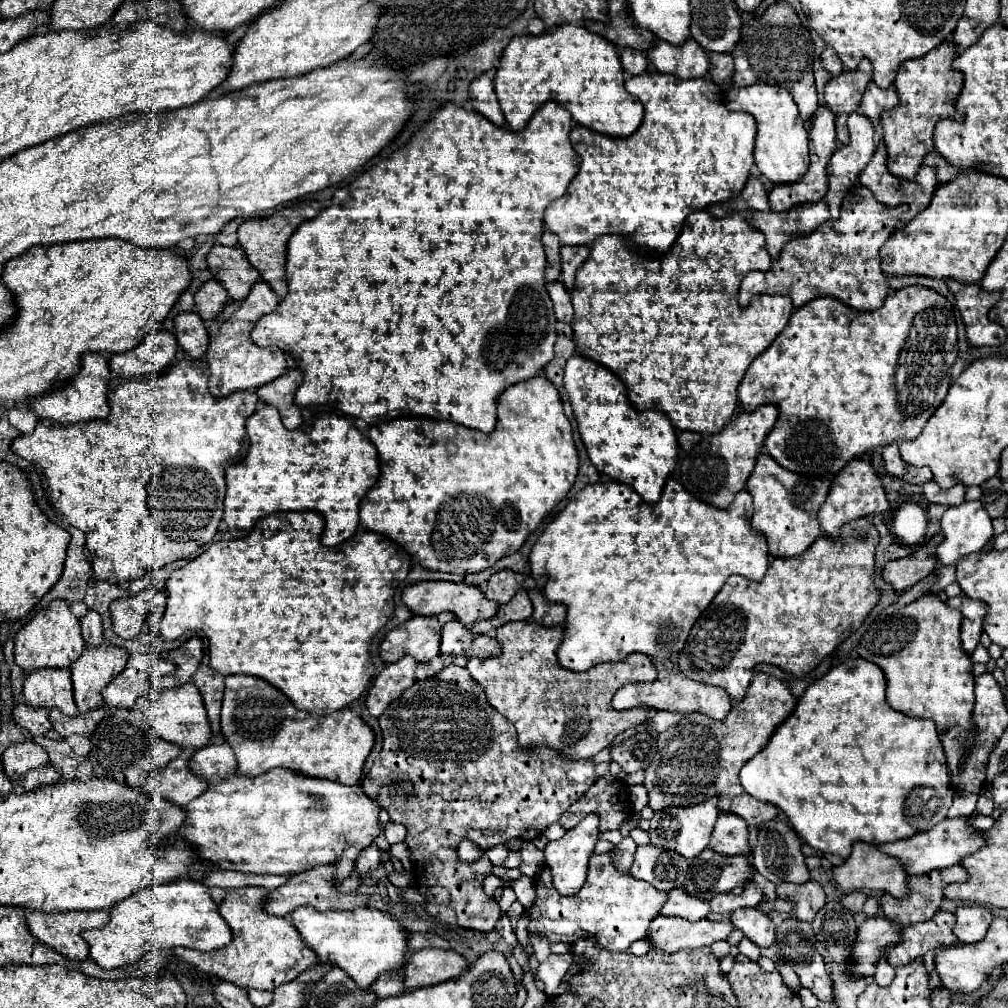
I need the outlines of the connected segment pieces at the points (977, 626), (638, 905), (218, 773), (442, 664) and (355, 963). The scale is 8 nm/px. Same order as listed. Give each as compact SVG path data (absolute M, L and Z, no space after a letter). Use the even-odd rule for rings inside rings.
M965 595L947 599L949 607L955 607L963 613L961 623L961 645L967 655L971 655L979 643L979 637L983 633L983 619L987 615L987 605L977 599L969 599Z
M611 853L591 855L587 881L575 897L563 897L557 893L547 867L537 875L535 885L537 897L533 907L523 911L529 917L529 933L543 935L549 943L575 943L577 939L593 937L601 949L609 951L627 951L631 943L643 939L649 931L651 919L657 917L657 911L667 899L667 893L657 891L653 885L633 879L629 873L619 873L613 865Z
M227 743L195 751L189 771L203 777L207 789L185 807L185 821L175 837L165 843L151 841L151 849L175 841L191 845L201 861L221 867L203 875L201 881L207 887L259 885L275 889L289 879L279 875L297 875L315 865L335 865L337 881L343 881L353 873L353 861L359 851L369 847L379 835L377 817L381 807L359 785L347 787L327 779L311 779L289 769L271 769L257 777L243 777L235 773L235 755Z
M439 655L439 657L435 657L435 659L427 661L427 663L419 663L417 669L415 669L415 679L417 679L417 681L425 681L425 679L429 679L429 677L437 677L437 673L439 673L441 669L449 667L449 665L453 663L453 659L455 659L455 657L451 657L451 655L449 655L449 657Z
M297 907L291 915L305 947L313 949L319 963L331 963L349 975L359 989L367 989L381 973L399 969L407 955L407 933L389 913L361 907L361 911L313 911Z

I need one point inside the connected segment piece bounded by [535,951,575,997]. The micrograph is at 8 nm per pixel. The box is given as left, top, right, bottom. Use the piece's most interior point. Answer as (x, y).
(551, 972)

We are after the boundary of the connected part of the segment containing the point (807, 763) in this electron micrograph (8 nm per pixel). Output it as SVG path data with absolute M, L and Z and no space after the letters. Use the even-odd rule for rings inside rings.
M859 657L843 661L841 665L833 667L827 675L823 675L821 679L817 679L813 685L807 687L805 695L799 699L795 711L777 727L777 731L769 739L767 747L743 765L741 785L751 797L755 797L759 801L773 803L775 807L779 807L789 817L789 821L795 827L795 831L799 833L799 837L805 839L813 849L837 853L843 859L849 857L851 843L855 843L855 841L867 841L867 843L881 845L881 843L907 839L911 835L933 829L939 821L943 821L947 817L947 811L949 811L951 799L953 799L953 787L949 785L949 769L947 769L947 761L945 761L945 751L939 741L935 723L931 719L911 719L907 715L891 709L889 703L885 701L885 675L883 675L883 671L875 663L869 663Z

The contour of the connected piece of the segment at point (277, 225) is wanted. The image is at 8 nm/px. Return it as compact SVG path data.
M285 207L281 211L275 211L273 215L269 215L267 219L251 219L251 221L243 221L237 229L239 235L239 247L247 253L249 263L253 263L253 267L261 273L261 277L265 279L265 283L269 283L269 287L277 293L279 299L283 299L287 295L287 281L285 281L285 255L287 255L287 241L293 235L293 231L307 219L315 217L319 211L313 207L307 209L295 209L295 207Z

